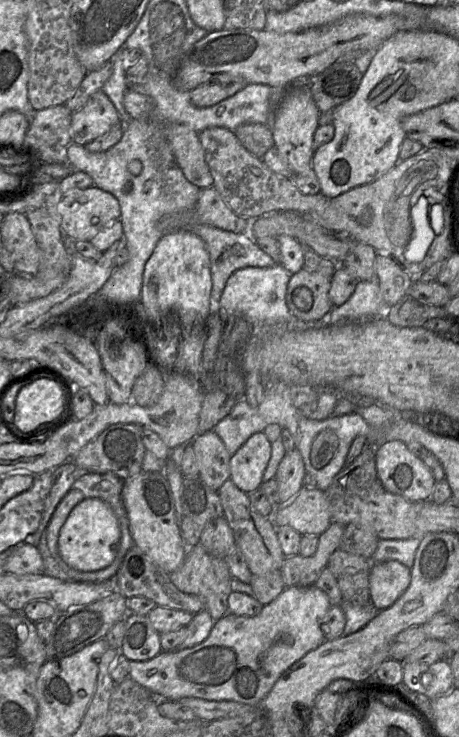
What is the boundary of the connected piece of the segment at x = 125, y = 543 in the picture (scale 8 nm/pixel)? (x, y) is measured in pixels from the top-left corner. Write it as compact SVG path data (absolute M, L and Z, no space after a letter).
M85 473L72 485L80 490L85 498L99 498L109 505L115 515L121 532L120 553L123 557L131 548L131 532L127 513L122 501L124 480L113 474Z

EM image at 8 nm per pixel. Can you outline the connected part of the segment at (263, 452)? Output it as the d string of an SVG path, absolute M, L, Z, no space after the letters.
M263 431L254 433L231 456L229 479L247 494L259 490L270 456L271 442Z

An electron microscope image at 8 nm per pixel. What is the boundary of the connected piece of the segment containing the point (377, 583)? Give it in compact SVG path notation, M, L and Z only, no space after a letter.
M390 560L373 564L369 574L371 603L384 610L393 605L411 582L411 568Z

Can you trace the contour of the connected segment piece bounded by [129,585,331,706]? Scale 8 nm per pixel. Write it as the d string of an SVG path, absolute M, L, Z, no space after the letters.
M315 585L286 587L256 616L237 616L228 612L221 619L214 621L207 639L192 648L161 651L148 661L130 661L129 677L161 700L179 701L193 697L257 706L285 671L324 642L321 624L330 607L327 594Z

